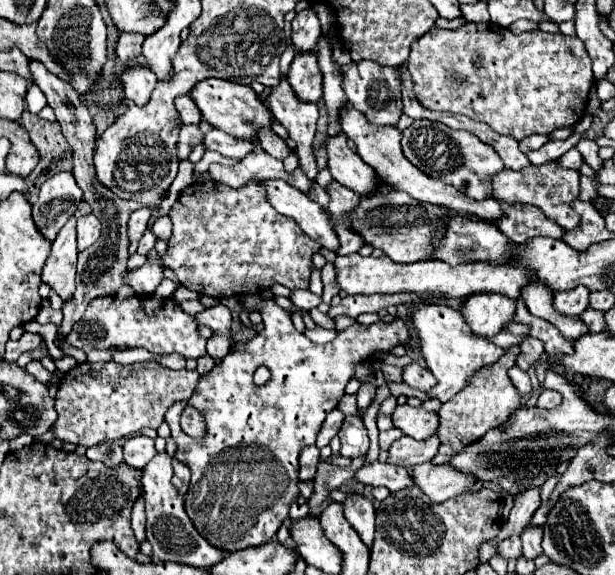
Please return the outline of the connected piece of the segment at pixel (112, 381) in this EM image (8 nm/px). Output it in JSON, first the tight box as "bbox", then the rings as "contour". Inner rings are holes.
{"bbox":[51,361,197,447],"contour":[[[115,361],[75,365],[63,375],[63,381],[59,383],[59,391],[55,397],[55,411],[59,417],[51,425],[53,435],[61,443],[93,447],[105,441],[131,437],[135,433],[141,433],[145,427],[159,429],[169,405],[187,401],[193,395],[197,381],[197,371],[173,371],[157,361],[143,361],[133,365],[119,365]],[[149,381],[151,399],[147,397]]]}

